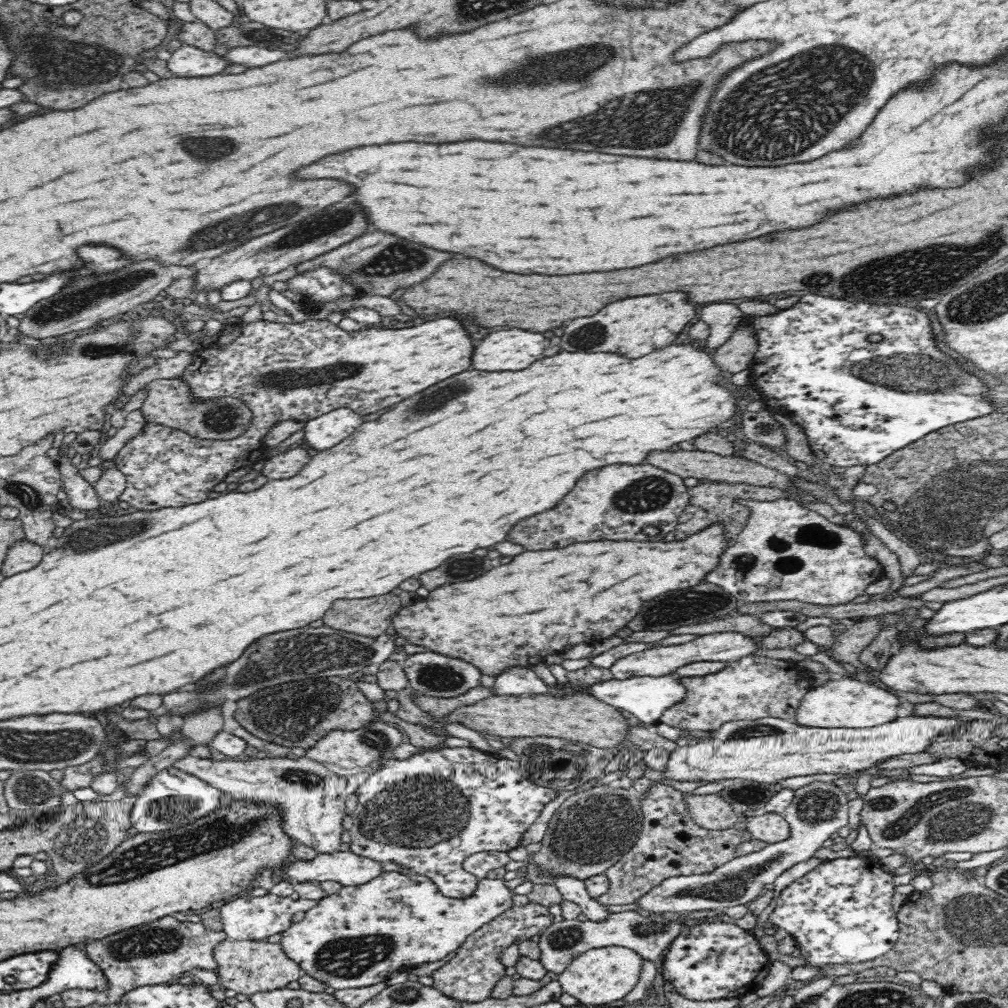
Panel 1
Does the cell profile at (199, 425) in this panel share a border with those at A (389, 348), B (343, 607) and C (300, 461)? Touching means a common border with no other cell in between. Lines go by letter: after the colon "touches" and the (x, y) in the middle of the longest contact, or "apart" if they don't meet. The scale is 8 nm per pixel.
A: touches (206, 400)
B: apart
C: apart

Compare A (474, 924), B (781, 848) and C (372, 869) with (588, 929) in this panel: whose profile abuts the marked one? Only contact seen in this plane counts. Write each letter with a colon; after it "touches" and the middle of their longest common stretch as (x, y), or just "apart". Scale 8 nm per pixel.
A: apart
B: touches (656, 913)
C: apart

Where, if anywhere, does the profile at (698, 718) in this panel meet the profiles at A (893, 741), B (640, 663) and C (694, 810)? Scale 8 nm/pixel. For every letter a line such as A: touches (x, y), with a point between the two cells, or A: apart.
A: touches (747, 720)
B: touches (739, 658)
C: apart

